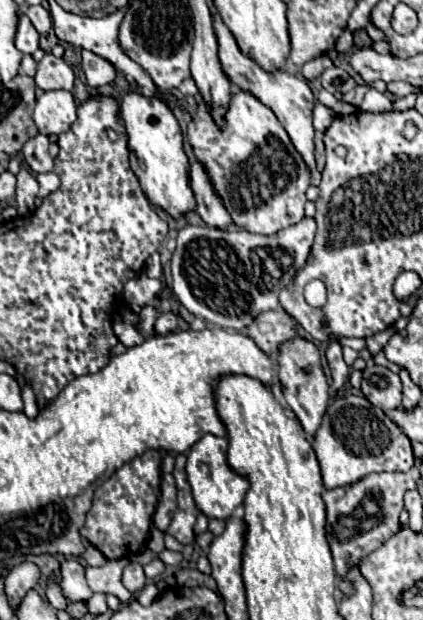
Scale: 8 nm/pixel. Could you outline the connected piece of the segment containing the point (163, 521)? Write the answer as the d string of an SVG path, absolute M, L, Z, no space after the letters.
M164 475L160 489L162 489L162 495L160 495L160 503L158 503L156 513L154 513L154 525L160 531L166 531L168 525L170 525L170 519L172 519L174 511L178 509L178 505L176 505L176 485L174 485L174 477L172 475Z

